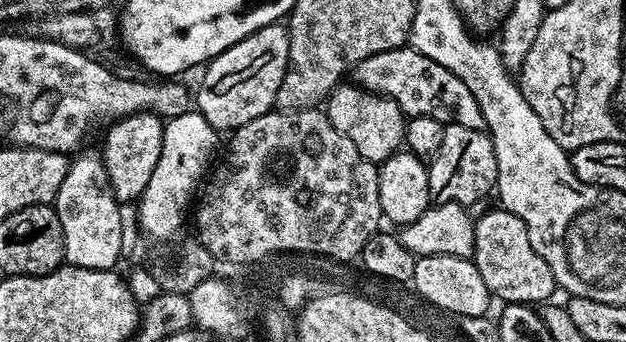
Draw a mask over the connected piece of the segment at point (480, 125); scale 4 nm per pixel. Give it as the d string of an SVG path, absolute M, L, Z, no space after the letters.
M408 45L367 57L357 64L356 75L356 86L373 91L376 95L387 96L395 101L395 105L399 105L406 116L435 117L435 121L446 125L454 123L467 129L485 131L485 118L479 109L479 101L471 97L471 89L467 89L467 85L463 85L463 81L459 81L451 69L443 69L443 65L431 61L431 57L423 57L423 53Z

